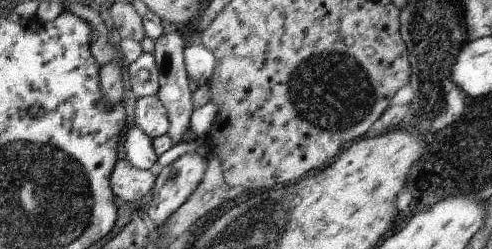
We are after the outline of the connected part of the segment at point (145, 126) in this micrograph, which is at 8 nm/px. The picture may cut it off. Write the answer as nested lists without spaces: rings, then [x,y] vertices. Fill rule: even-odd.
[[[158,95],[144,96],[135,103],[135,120],[133,122],[152,141],[169,131],[169,117]]]

